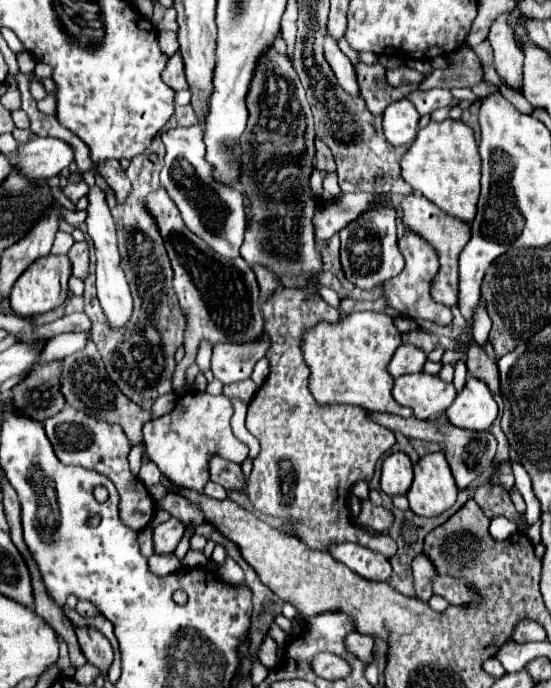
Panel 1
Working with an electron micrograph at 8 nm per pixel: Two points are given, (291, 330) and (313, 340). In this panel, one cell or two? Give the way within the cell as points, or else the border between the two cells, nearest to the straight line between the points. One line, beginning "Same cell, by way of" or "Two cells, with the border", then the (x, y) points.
Two cells, with the border (336, 324), (318, 323), (315, 327), (309, 328), (309, 331), (305, 332), (301, 342), (301, 354), (304, 354), (305, 362), (309, 368)

